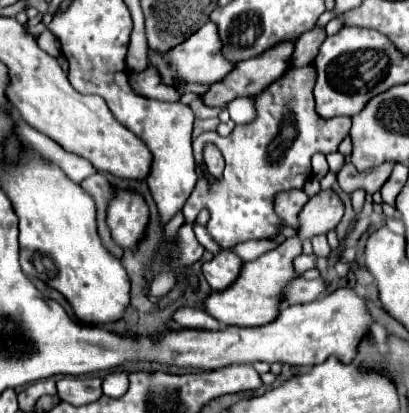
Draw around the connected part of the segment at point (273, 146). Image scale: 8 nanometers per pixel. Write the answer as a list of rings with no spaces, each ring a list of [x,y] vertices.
[[[314,65],[292,67],[256,97],[254,121],[236,125],[228,137],[208,131],[194,139],[196,163],[200,163],[204,143],[214,143],[226,159],[226,169],[222,181],[216,181],[214,185],[206,185],[204,181],[204,189],[192,191],[182,209],[186,223],[194,223],[200,209],[206,207],[210,211],[206,231],[222,249],[232,249],[236,243],[250,239],[276,237],[282,221],[274,213],[274,195],[284,189],[302,189],[312,173],[312,155],[338,151],[340,141],[348,137],[352,125],[350,117],[339,116],[326,121],[316,115],[312,99],[314,85]]]

